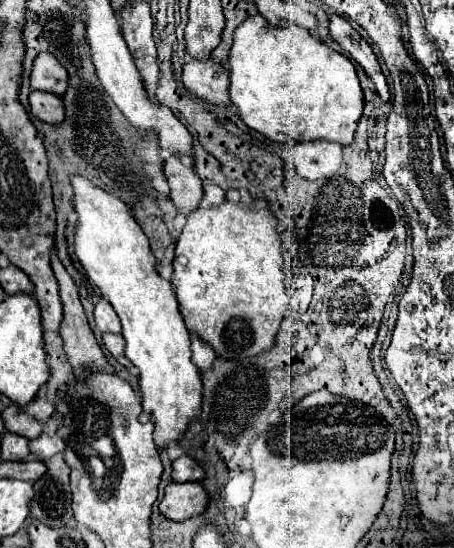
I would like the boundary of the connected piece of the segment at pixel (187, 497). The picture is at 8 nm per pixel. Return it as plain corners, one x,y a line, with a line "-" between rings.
171,483
159,503
159,511
171,521
183,521
203,513
207,507
207,493
199,483

